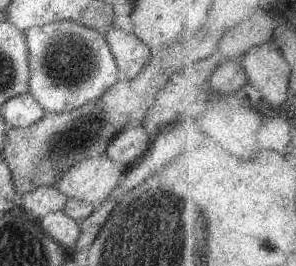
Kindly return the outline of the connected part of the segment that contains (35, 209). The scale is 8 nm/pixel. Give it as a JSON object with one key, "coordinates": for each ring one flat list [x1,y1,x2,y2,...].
{"coordinates":[[41,186,18,198,18,204,26,212,40,219,52,212,62,212,67,204,67,199,68,197,54,186]]}

